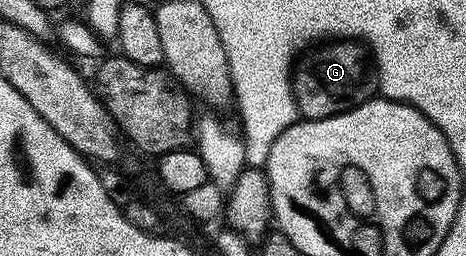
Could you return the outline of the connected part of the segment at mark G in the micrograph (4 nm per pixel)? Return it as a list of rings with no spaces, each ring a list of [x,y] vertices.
[[[334,39],[319,44],[303,52],[292,69],[292,96],[297,112],[312,121],[356,109],[375,93],[376,70],[367,50],[354,39]]]

